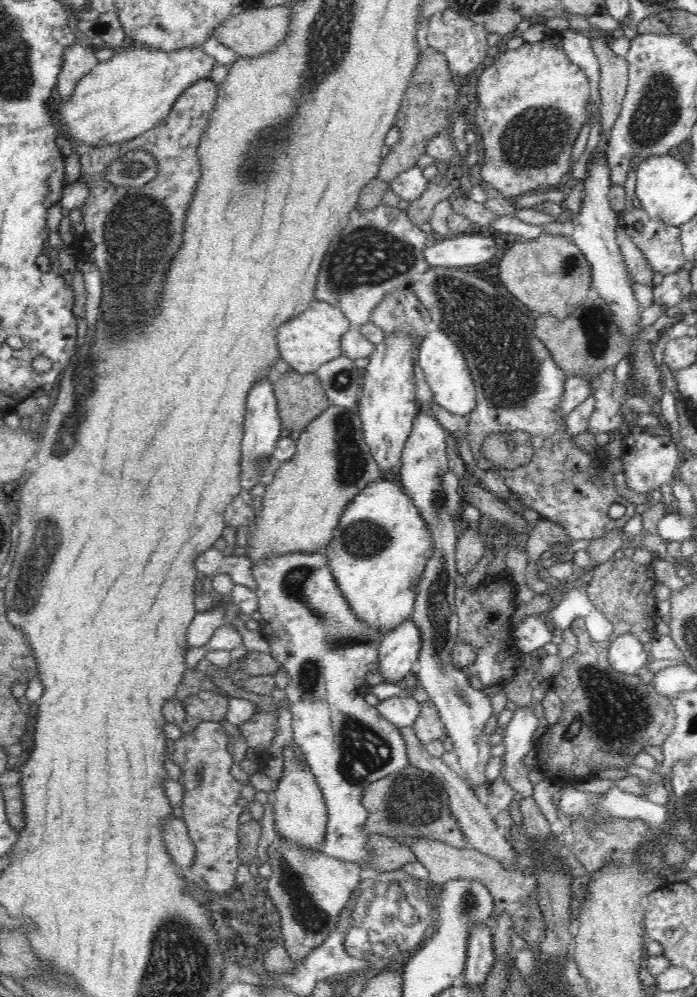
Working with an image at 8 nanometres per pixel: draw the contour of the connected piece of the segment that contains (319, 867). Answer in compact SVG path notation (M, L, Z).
M276 834L267 852L272 867L268 897L277 917L281 918L279 925L284 935L284 948L292 961L301 961L330 938L335 926L344 918L341 913L360 886L362 869L358 863L329 857L323 850L304 849L280 834Z

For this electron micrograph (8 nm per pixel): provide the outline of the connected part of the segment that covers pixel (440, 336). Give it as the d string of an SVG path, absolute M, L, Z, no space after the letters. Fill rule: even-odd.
M430 327L430 331L423 336L419 344L416 362L424 371L425 379L434 394L434 402L452 414L468 418L470 412L477 406L477 391L460 346L444 331Z

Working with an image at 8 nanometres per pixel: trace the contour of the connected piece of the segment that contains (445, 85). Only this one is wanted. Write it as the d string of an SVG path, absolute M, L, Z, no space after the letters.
M431 47L422 51L420 62L413 70L411 81L406 89L400 110L397 112L395 124L401 131L399 141L392 146L391 152L382 159L377 172L377 178L392 184L402 172L406 172L418 162L420 156L426 153L426 141L434 135L446 131L450 134L451 112L458 111L458 89L452 81L453 74L448 67L448 60L442 52Z

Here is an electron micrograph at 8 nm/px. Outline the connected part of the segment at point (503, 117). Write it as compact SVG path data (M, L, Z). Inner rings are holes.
M552 31L539 43L524 42L516 50L506 50L497 63L480 74L476 82L476 98L478 103L474 123L479 126L484 143L484 159L480 163L483 180L509 201L554 188L570 170L572 148L586 121L585 112L591 100L587 74L564 53L561 33Z

